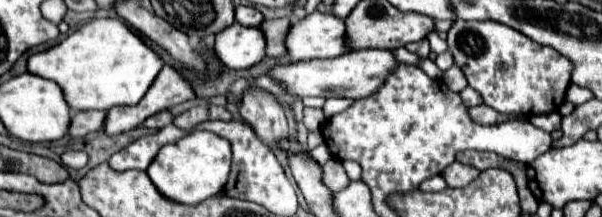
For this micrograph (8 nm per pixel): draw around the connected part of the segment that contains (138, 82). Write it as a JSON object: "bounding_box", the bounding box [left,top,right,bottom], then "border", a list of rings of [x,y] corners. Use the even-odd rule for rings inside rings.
{"bounding_box":[27,18,163,110],"border":[[[93,18],[63,42],[47,52],[33,54],[27,70],[57,82],[63,88],[67,104],[73,110],[109,110],[113,106],[137,104],[155,76],[163,68],[163,60],[155,54],[123,20],[119,18]]]}

